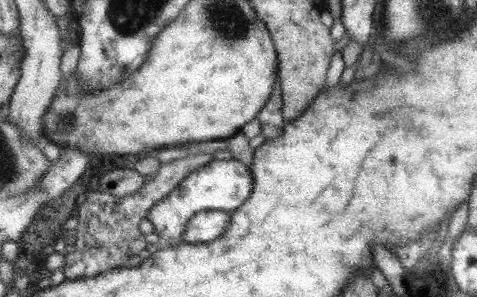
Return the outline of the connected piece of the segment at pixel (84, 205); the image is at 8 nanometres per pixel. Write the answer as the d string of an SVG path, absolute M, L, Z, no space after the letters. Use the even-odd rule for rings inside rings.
M195 149L187 158L161 165L157 174L150 177L136 194L121 198L99 190L86 195L78 209L78 226L73 240L75 251L65 254L63 268L68 279L95 278L106 271L128 265L129 257L139 255L143 249L147 249L147 241L139 229L139 223L147 219L149 211L163 201L193 170L208 165L211 160L213 157L210 154L203 154Z

